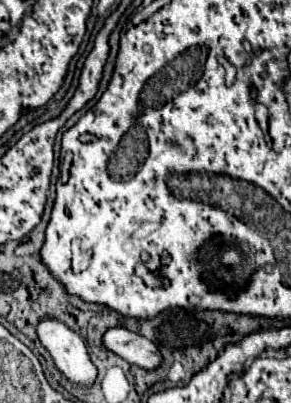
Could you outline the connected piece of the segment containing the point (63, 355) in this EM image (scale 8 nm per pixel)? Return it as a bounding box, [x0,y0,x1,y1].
[36,319,98,387]

